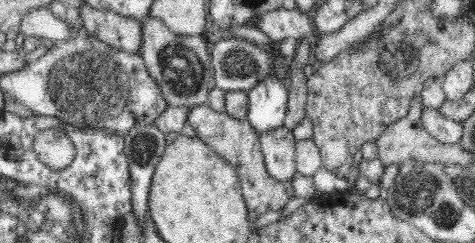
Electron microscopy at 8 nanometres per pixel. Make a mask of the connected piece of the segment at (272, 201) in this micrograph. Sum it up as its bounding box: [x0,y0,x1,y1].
[187,103,297,225]

